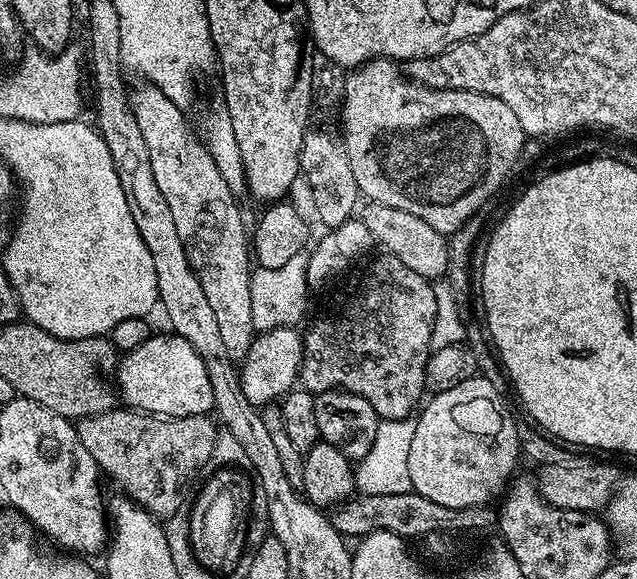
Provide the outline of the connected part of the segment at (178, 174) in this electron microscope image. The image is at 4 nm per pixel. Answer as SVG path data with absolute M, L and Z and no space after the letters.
M141 83L141 86L138 87L137 90L132 90L132 92L129 93L129 105L131 108L133 108L133 114L135 115L135 123L139 123L139 132L143 134L143 140L147 142L147 151L149 152L150 158L151 158L151 172L155 175L155 184L159 186L159 191L163 195L163 199L167 199L167 207L171 207L171 216L175 219L175 231L179 231L179 239L183 239L183 247L185 248L185 254L187 255L187 259L191 263L191 267L196 271L197 278L199 279L199 283L203 287L203 291L207 295L207 303L211 303L211 311L215 311L215 320L219 322L219 331L221 332L221 336L223 338L223 343L225 346L227 346L227 355L231 355L235 359L244 359L244 357L247 355L249 349L251 346L253 346L253 338L255 336L255 330L252 325L252 313L251 313L251 283L252 283L252 277L254 270L249 267L249 261L251 265L251 237L250 234L247 232L247 225L245 229L245 217L243 214L241 214L241 209L239 206L238 198L233 196L233 192L231 191L231 187L227 187L227 183L225 180L223 180L223 175L219 175L219 167L215 167L215 159L211 159L211 155L208 153L207 150L205 150L205 143L204 140L200 136L197 137L195 134L192 133L191 130L189 130L189 125L187 122L185 122L185 116L187 116L186 110L180 109L179 106L177 106L175 103L171 103L171 99L167 99L167 95L163 95L163 91L159 91L159 87L155 87L154 85L148 84L148 83Z

